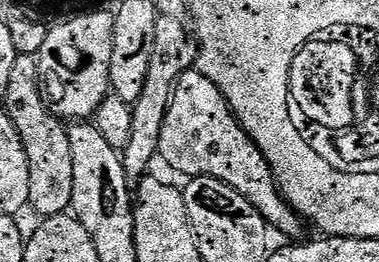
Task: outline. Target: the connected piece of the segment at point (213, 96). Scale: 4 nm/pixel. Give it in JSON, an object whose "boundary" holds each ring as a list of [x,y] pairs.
{"boundary":[[[190,67],[186,73],[179,75],[173,98],[167,107],[167,119],[163,119],[163,135],[159,135],[159,157],[175,172],[182,173],[182,178],[214,177],[227,183],[232,189],[239,191],[239,195],[243,195],[243,199],[247,199],[247,203],[251,203],[255,211],[259,211],[270,230],[278,229],[283,236],[289,237],[285,239],[300,238],[297,236],[301,233],[301,225],[303,226],[302,218],[286,203],[285,196],[277,188],[277,180],[273,178],[263,151],[259,151],[249,132],[237,120],[233,108],[227,103],[219,87],[215,87],[215,83],[211,83],[211,79],[207,79],[207,75],[203,75],[196,67]]]}

